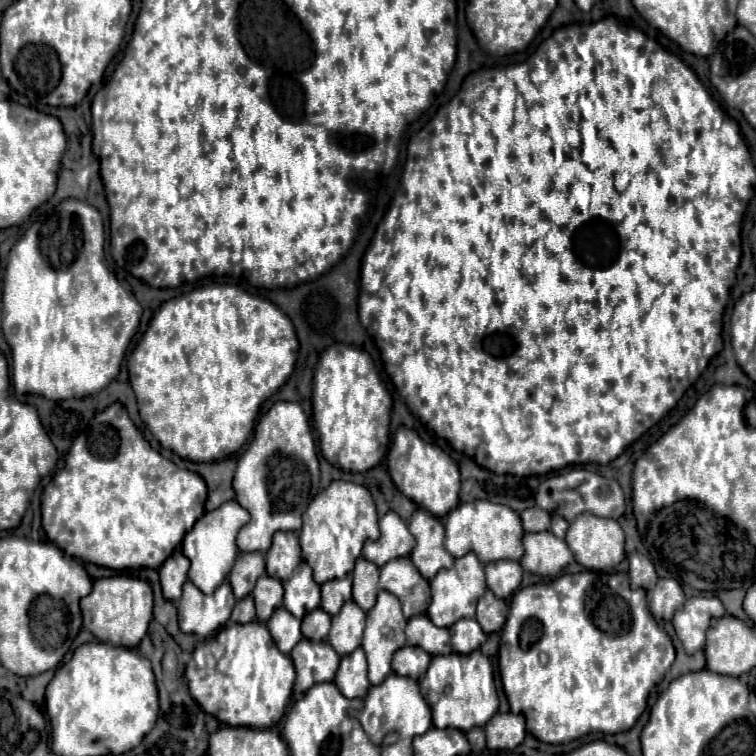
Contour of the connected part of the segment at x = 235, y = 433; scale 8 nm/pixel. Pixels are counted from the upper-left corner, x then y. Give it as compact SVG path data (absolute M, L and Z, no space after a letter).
M212 283L198 287L192 292L188 292L188 294L172 298L172 300L168 300L168 302L164 302L160 306L160 310L150 320L150 326L148 326L146 334L142 336L142 340L134 348L134 354L132 354L134 360L132 360L132 356L128 360L130 384L132 384L132 390L134 390L136 400L138 400L138 412L142 416L142 420L146 422L148 430L152 432L152 436L164 448L176 452L180 458L192 460L192 462L218 462L218 460L224 460L224 456L236 454L248 442L248 438L250 438L250 434L254 430L254 420L258 418L262 404L274 392L278 392L286 384L286 380L292 376L292 372L296 368L296 360L298 360L298 350L300 350L300 344L298 344L298 338L296 338L294 326L290 324L288 316L276 304L272 304L270 300L252 296L251 293L242 290L240 286L231 284Z

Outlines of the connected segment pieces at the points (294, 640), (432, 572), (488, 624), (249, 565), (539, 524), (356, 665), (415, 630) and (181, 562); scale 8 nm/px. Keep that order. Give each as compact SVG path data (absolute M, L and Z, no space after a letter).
M276 608L274 616L266 622L266 628L270 628L270 636L274 638L276 646L280 648L280 652L288 654L300 640L302 640L302 632L300 632L300 620L294 618L286 608Z
M416 510L408 522L408 530L416 538L410 560L426 580L432 580L442 568L454 564L454 556L444 548L444 526L426 510Z
M490 590L480 598L478 610L476 610L476 620L482 624L482 630L486 634L500 632L508 616L508 604L500 598L496 598Z
M240 552L230 572L230 586L234 590L234 596L238 600L248 596L254 590L256 580L264 574L264 556L260 552Z
M538 506L524 510L520 518L526 532L544 532L550 528L550 514Z
M356 648L350 656L342 656L334 684L346 698L362 698L370 690L366 676L366 656L362 648Z
M422 614L422 616L414 616L408 620L406 626L406 638L408 644L412 646L420 646L426 652L430 652L430 656L436 654L450 654L450 634L448 628L438 628L432 624L432 620Z
M174 550L174 554L158 568L160 572L160 584L162 584L162 594L166 600L176 602L178 596L182 596L182 586L186 582L190 562L182 554L182 550Z

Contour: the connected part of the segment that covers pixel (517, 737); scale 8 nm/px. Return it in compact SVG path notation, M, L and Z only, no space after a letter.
M494 714L494 718L484 726L486 746L490 750L514 750L524 742L526 720L518 714Z

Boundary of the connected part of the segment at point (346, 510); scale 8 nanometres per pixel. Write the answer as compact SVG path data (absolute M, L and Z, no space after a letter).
M336 480L326 490L322 490L308 506L302 516L300 530L300 546L302 558L310 564L314 572L314 580L324 584L326 580L336 580L348 576L354 568L356 558L362 554L362 546L366 540L376 540L380 536L378 530L378 514L370 492L364 486L354 482Z

